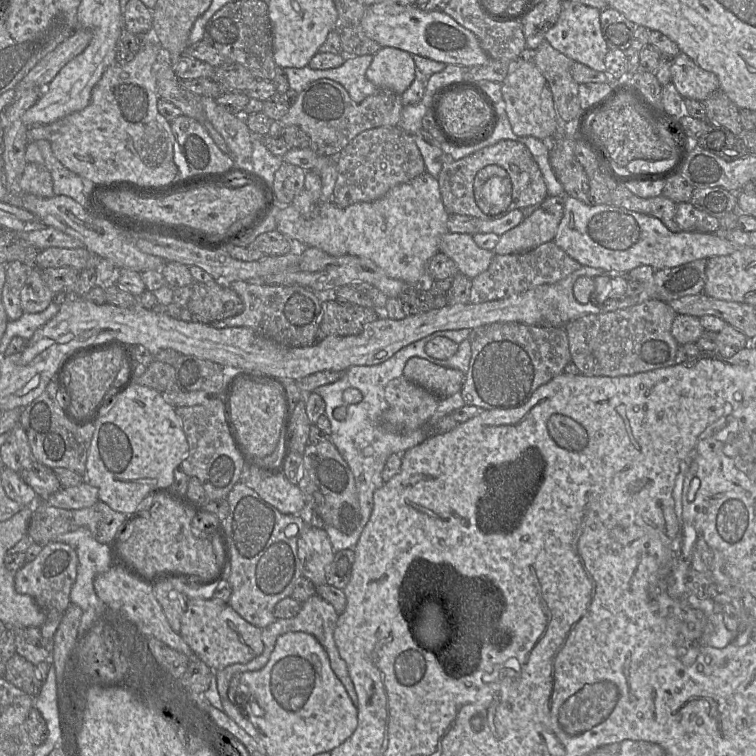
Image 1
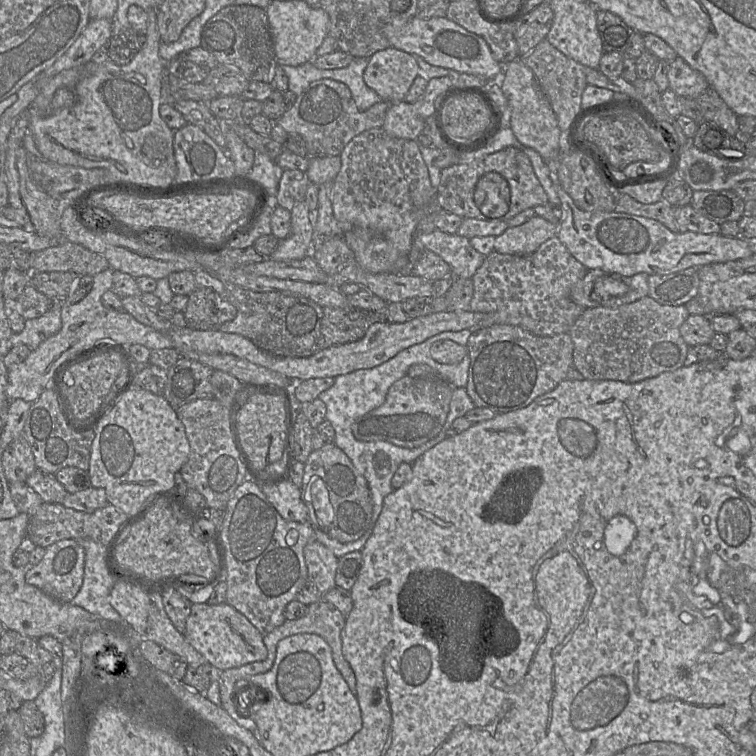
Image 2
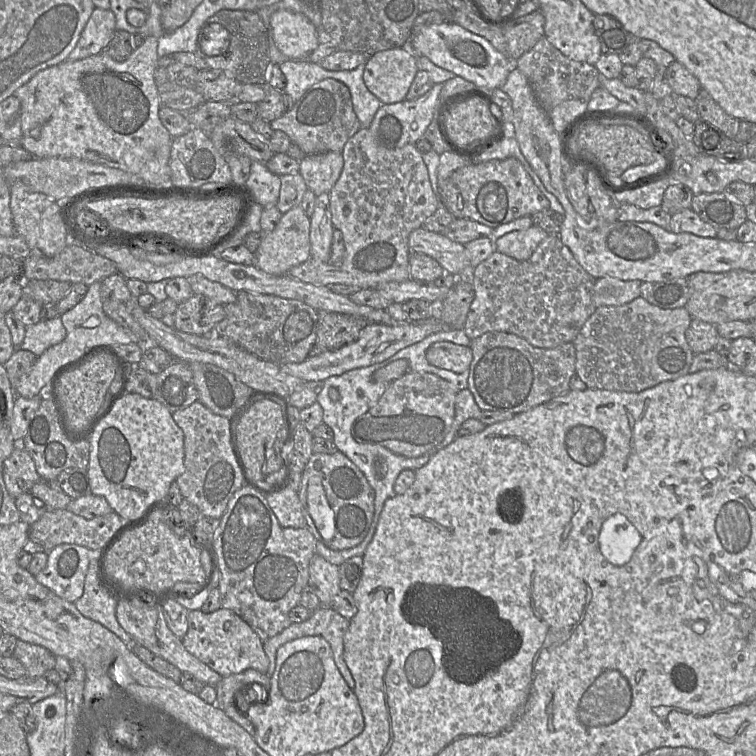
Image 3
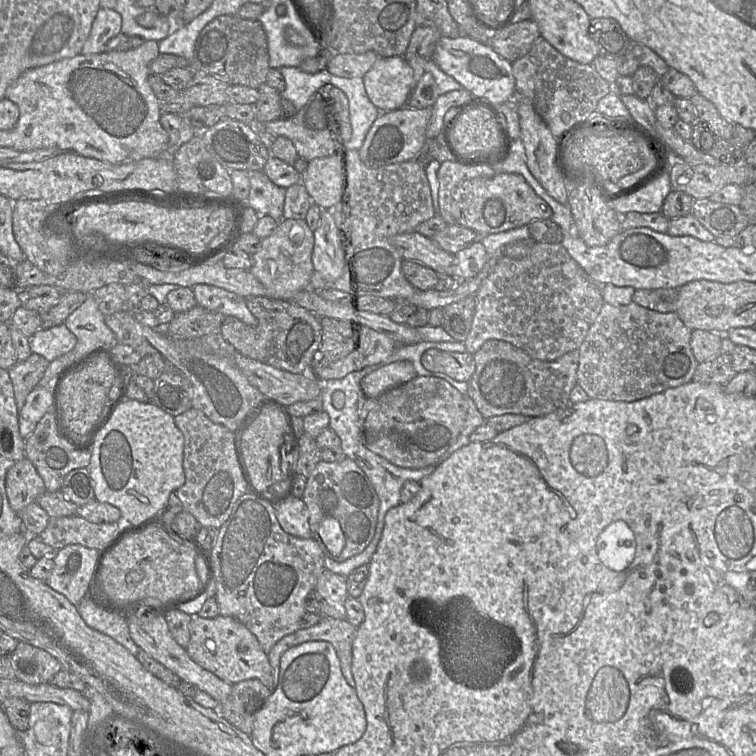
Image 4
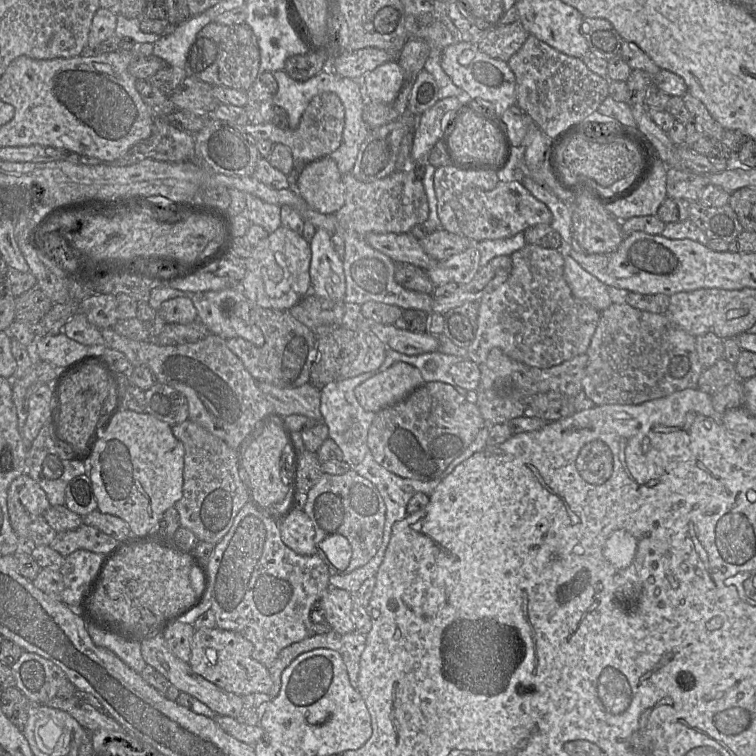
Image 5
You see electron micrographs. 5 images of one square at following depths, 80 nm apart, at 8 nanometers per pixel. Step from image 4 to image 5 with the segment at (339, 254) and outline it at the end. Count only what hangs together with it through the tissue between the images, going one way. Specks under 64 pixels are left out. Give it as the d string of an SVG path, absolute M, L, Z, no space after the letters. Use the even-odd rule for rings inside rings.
M316 229L310 249L310 292L334 302L343 302L346 292L343 259L334 248L332 235L325 229Z

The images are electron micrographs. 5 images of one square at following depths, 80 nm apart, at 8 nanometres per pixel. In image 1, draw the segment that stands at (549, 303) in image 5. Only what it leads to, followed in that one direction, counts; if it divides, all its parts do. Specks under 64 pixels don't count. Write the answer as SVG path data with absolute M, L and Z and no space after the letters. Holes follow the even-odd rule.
M554 241L541 244L523 253L507 255L495 253L487 270L472 279L470 303L478 304L499 300L523 293L540 285L552 284L566 278L581 266Z

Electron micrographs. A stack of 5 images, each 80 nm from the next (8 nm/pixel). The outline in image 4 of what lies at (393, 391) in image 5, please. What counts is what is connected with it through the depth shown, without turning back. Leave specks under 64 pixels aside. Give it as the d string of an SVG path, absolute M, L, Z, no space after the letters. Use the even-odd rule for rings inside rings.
M402 360L391 363L365 376L361 381L363 393L378 399L390 389L402 385L417 376L410 361Z

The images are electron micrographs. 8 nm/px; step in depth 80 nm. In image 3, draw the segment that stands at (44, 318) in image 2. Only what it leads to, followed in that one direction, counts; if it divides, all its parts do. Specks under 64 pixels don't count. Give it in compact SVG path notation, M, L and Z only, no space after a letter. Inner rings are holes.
M61 316L40 320L37 324L27 326L21 348L36 356L42 355L49 347L62 342L66 337Z

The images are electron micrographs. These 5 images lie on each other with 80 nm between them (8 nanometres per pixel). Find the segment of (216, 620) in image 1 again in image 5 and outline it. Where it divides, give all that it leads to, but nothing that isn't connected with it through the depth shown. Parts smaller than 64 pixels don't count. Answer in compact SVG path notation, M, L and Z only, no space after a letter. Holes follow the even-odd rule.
M218 627L196 629L191 641L189 664L196 674L227 692L239 696L270 694L273 681L269 670L252 657L253 650L253 644L237 632Z

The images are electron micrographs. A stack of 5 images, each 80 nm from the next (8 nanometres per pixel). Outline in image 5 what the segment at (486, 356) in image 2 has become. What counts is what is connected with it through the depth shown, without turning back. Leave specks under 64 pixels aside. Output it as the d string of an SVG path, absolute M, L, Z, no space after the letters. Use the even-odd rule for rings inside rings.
M492 348L487 359L480 365L481 378L476 389L478 406L487 426L507 423L520 416L537 417L557 421L572 415L578 393L583 390L588 355L580 354L550 368L536 368L517 362L501 349Z

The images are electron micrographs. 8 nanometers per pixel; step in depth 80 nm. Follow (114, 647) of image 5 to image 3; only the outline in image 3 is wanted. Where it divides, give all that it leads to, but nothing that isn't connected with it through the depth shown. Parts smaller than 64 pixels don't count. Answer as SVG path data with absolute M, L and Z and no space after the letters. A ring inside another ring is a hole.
M95 557L92 558L85 577L83 595L74 604L83 616L109 629L132 650L132 645L136 642L122 628L116 617L117 602L118 600L99 584Z

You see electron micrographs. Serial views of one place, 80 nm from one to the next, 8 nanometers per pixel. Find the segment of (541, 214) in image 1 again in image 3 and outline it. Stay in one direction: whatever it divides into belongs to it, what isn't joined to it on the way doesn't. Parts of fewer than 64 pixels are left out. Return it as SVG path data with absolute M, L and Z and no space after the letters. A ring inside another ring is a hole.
M536 225L527 230L509 232L495 243L495 249L517 260L526 260L531 257L538 245L549 234Z

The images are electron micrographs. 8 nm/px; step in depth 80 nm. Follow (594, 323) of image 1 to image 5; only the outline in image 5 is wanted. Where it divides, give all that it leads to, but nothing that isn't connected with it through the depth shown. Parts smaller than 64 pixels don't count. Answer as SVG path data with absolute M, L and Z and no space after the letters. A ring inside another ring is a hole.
M627 303L612 304L601 312L586 354L588 363L582 379L585 394L595 405L637 405L697 386L704 369L695 348L695 336L673 324L668 316L636 309Z

